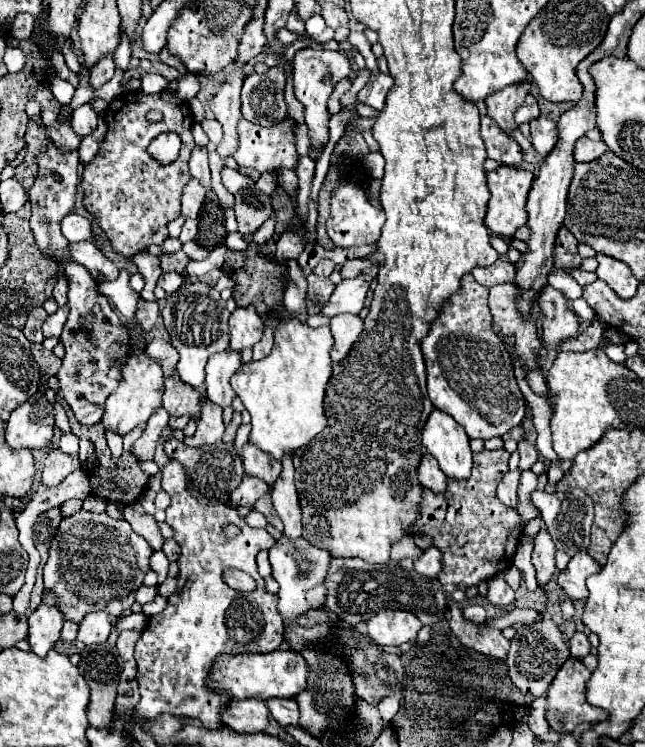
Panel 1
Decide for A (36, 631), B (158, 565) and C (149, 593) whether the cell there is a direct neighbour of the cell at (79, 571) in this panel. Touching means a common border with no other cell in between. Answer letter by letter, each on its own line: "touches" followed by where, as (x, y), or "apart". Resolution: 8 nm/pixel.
A: touches (61, 613)
B: touches (148, 560)
C: touches (135, 593)

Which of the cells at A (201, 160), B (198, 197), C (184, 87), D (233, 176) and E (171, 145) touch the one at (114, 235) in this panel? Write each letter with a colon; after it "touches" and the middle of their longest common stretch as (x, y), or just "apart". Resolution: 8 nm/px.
A: touches (188, 162)
B: touches (182, 195)
C: touches (175, 95)
D: apart
E: touches (153, 141)

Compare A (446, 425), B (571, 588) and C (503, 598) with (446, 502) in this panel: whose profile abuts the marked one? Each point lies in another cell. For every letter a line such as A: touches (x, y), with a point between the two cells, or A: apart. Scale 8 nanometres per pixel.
A: touches (467, 476)
B: apart
C: touches (495, 575)

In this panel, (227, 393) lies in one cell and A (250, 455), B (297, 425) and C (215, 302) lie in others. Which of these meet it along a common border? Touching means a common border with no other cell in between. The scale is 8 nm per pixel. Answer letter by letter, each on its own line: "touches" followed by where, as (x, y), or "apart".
A: apart
B: touches (230, 381)
C: touches (207, 362)

